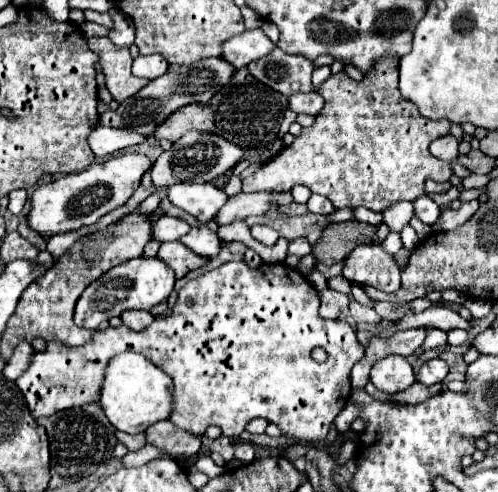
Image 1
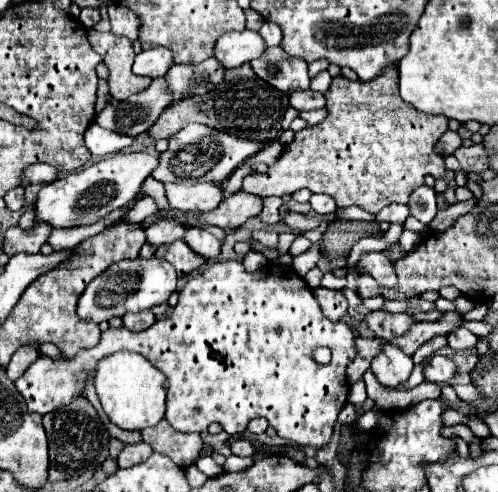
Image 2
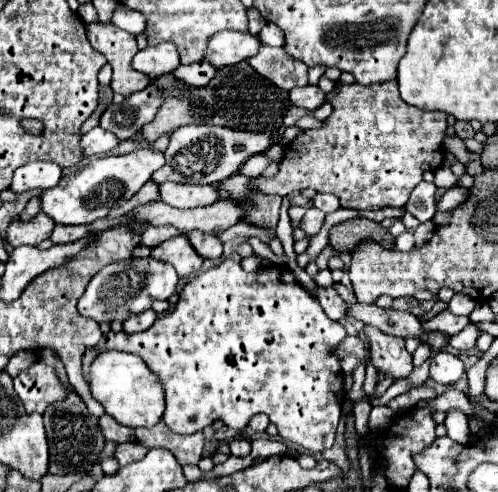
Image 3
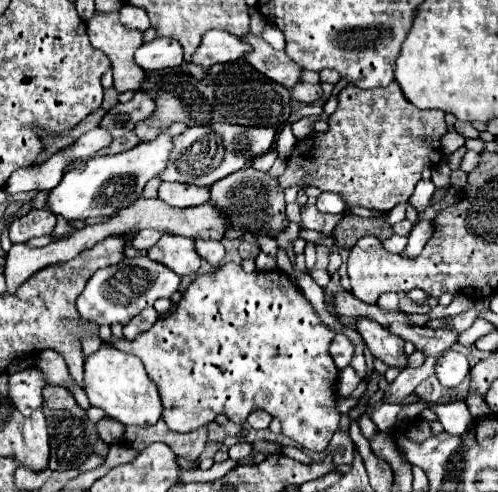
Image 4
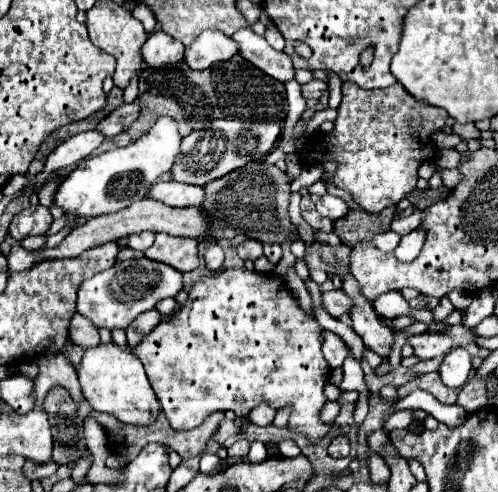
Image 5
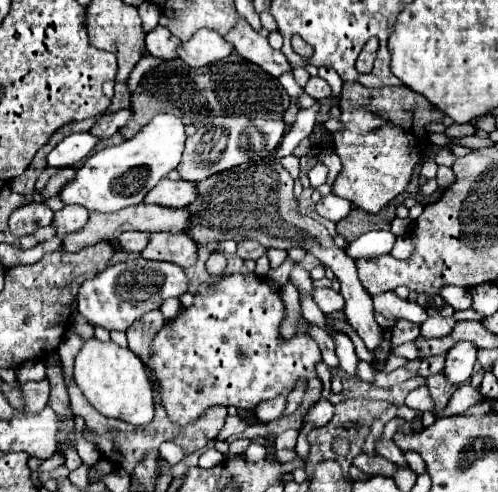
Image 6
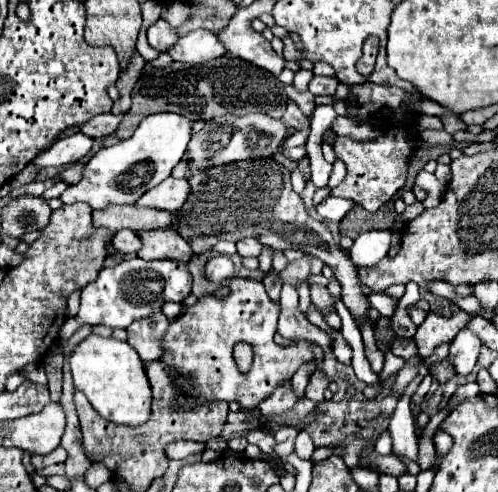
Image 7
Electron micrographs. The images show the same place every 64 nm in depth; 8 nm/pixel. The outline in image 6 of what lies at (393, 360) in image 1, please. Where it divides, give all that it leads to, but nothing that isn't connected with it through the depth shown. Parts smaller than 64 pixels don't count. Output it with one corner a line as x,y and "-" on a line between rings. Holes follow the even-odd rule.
276,158
268,160
256,160
252,164
208,176
208,180
202,180
196,184
198,196
196,200
186,206
190,212
190,224
186,228
186,234
198,244
218,244
220,240
258,240
264,248
304,248
306,252
314,254
326,268
334,272
338,282
342,284
340,294
344,296
344,314
350,322
350,326
358,332
358,336
364,340
366,348
372,352
380,346
382,328
374,320
374,308
372,298
368,292
364,292
364,286
358,280
356,274
356,262
334,244
334,238
328,234
326,226
318,220
300,214
298,200
294,198
294,180
284,170
284,166

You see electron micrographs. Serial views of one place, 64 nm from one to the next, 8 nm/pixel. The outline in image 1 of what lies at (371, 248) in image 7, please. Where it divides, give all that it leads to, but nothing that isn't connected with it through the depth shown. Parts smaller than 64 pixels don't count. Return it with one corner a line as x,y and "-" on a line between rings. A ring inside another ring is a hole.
404,226
400,234
402,234
402,244
404,244
404,248
414,250
414,248
418,246
418,242
420,242
420,240
418,240
418,234
416,234
410,226

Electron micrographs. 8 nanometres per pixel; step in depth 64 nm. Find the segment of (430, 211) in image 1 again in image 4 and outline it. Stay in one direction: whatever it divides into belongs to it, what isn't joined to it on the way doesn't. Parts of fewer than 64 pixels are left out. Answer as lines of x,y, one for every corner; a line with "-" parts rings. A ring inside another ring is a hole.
420,180
420,182
416,184
414,196
410,198
410,204
412,204
418,212
420,212
420,210
424,210
424,208
428,206
428,202
430,202
432,192
434,192
434,184
432,184
430,180

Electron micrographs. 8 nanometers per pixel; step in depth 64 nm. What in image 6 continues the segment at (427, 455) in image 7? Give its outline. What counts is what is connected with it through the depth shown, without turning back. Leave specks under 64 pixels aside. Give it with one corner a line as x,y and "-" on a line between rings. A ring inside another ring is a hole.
462,384
462,386
456,388
456,392
452,394
450,402
446,404
446,408
443,408
435,415
435,419
438,420
445,416
462,413
466,408
470,408
472,404
476,404
478,400
482,400
480,390
478,390
478,388
472,388
472,386
468,386
468,384

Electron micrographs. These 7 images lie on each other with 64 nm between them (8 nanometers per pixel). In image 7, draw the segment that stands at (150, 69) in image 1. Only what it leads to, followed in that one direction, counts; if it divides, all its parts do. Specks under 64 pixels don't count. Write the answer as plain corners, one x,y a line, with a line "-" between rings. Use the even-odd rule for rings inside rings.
156,20
150,28
148,28
148,42
152,48
166,52
170,46
174,46
174,42
178,40
176,28
170,26
166,20

